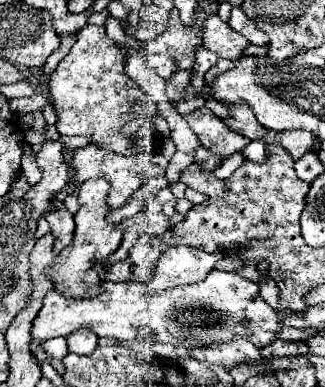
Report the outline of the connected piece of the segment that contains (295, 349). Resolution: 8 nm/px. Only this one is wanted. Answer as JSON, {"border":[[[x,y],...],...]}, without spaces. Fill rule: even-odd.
{"border":[[[275,340],[269,346],[265,346],[261,350],[263,360],[273,360],[273,358],[281,358],[281,356],[297,356],[297,354],[307,354],[309,346],[305,342],[283,342],[283,340]],[[301,350],[301,352],[299,352]]]}

